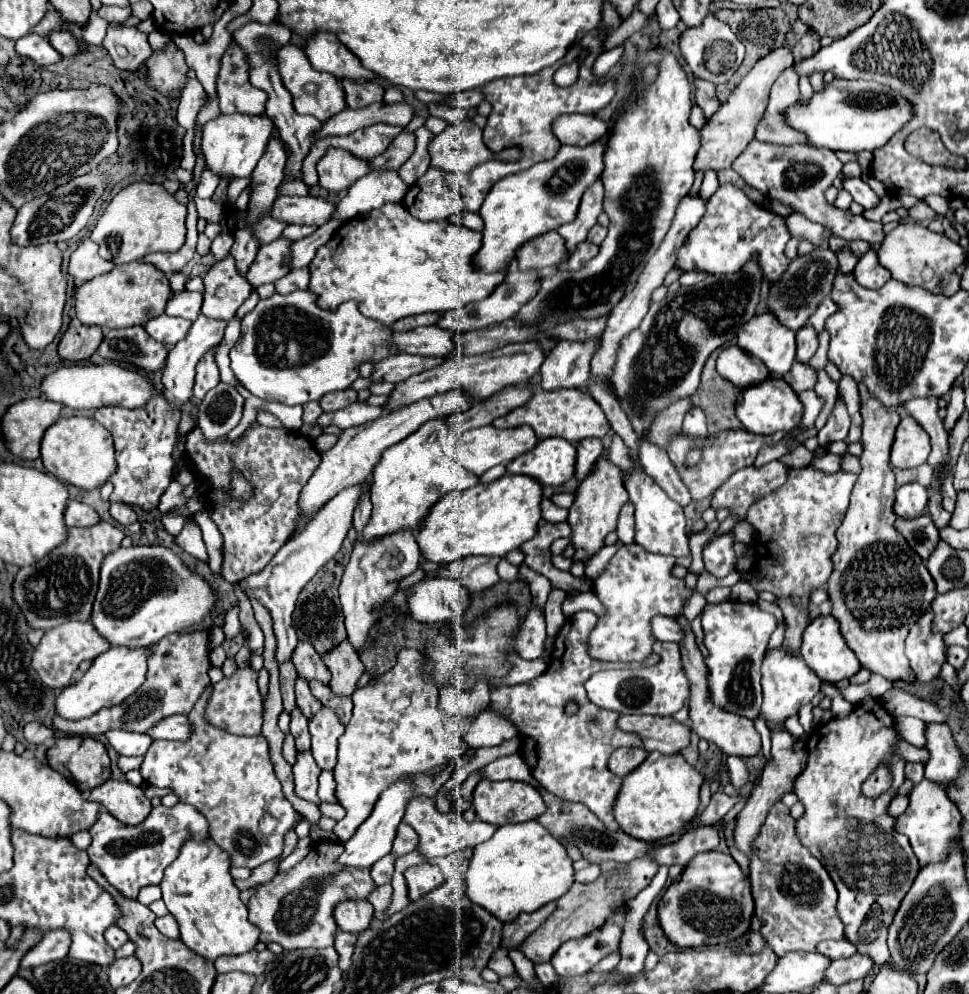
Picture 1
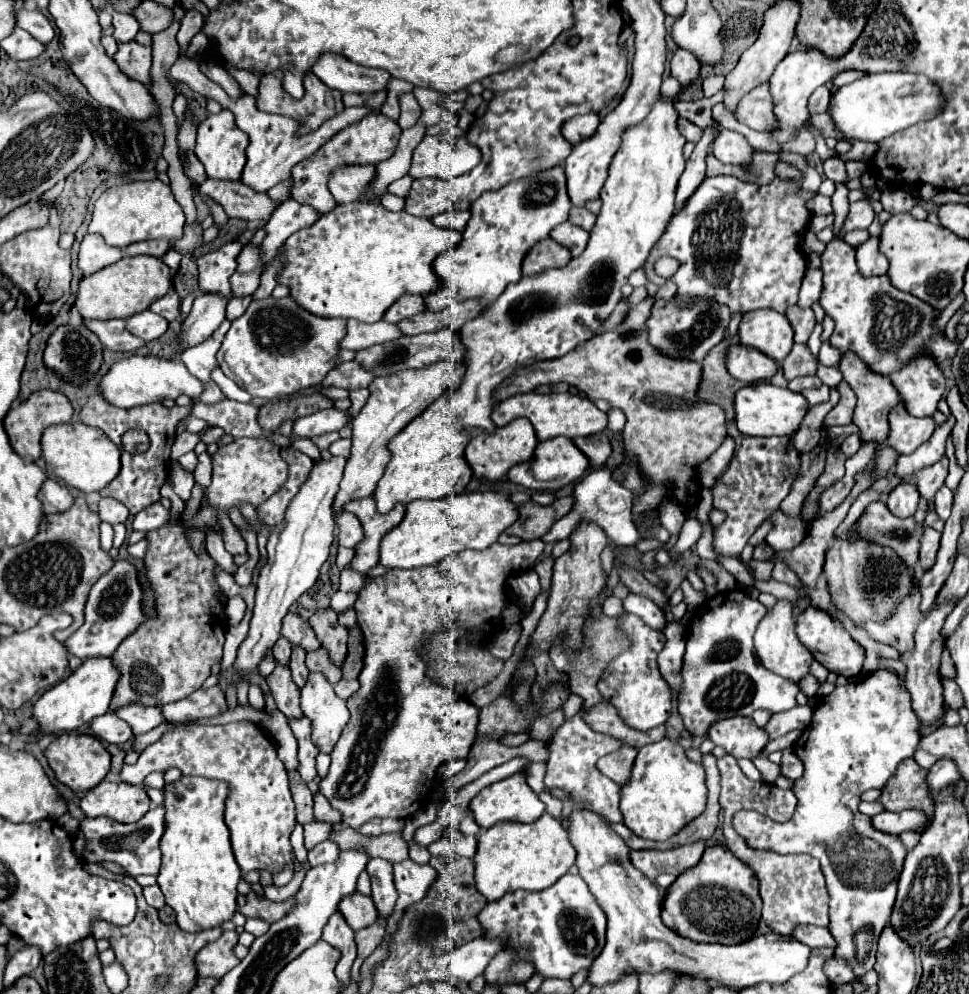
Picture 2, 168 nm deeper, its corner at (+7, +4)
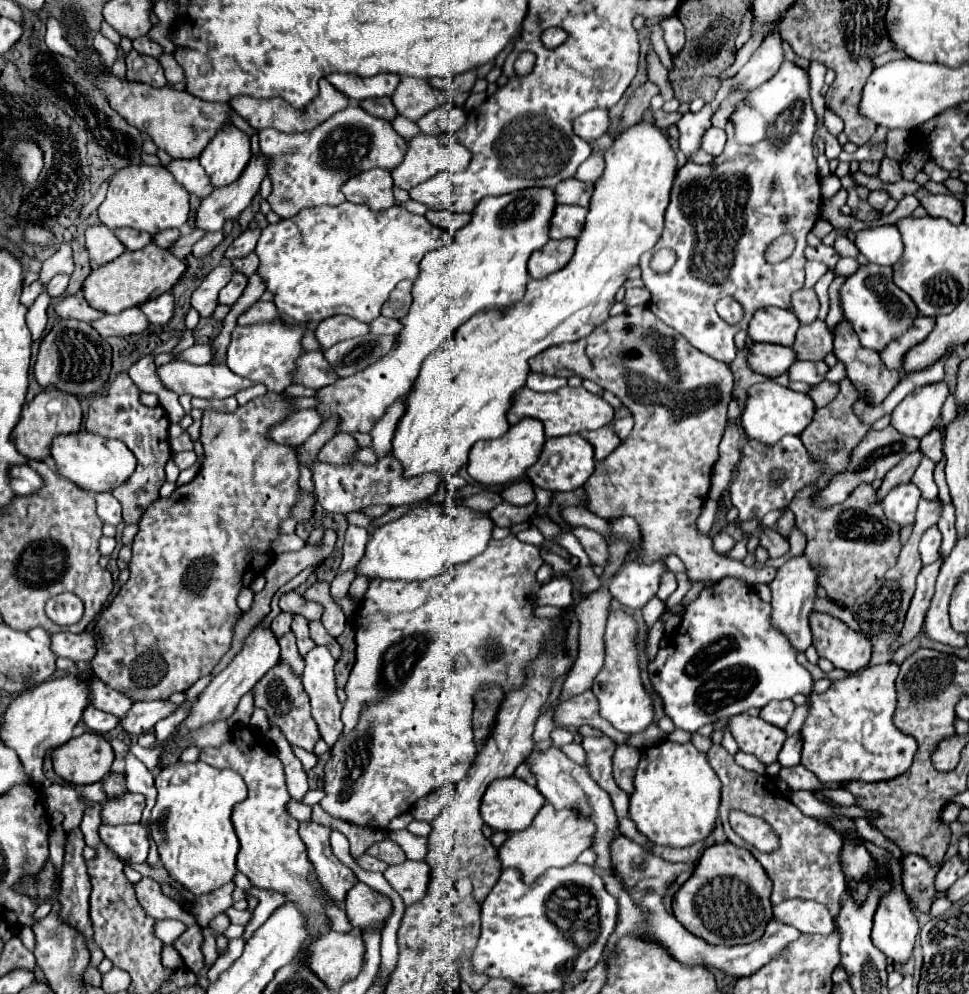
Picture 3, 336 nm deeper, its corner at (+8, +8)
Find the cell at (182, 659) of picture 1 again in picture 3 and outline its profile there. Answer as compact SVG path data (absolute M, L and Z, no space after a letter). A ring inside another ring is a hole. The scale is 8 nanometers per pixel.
M265 394L263 398L251 400L249 404L237 408L235 412L217 412L217 410L203 410L203 418L201 418L201 444L205 448L205 462L201 466L201 472L185 486L177 486L173 490L171 496L167 498L157 498L153 504L149 504L149 508L143 512L141 520L139 520L139 532L135 534L133 540L133 560L131 560L131 578L125 586L121 586L121 590L117 592L117 596L111 600L111 604L107 608L101 610L93 630L99 634L99 640L95 644L97 652L91 660L93 664L93 672L97 672L97 676L101 676L101 680L105 680L105 684L109 684L113 690L119 690L123 694L127 694L131 700L167 700L171 694L175 692L185 692L187 688L191 688L201 676L211 674L211 670L217 666L217 662L221 660L221 656L231 648L233 642L233 628L239 622L239 618L245 614L239 606L237 606L237 596L243 588L247 588L257 576L261 576L265 572L265 568L271 564L273 560L273 550L271 550L271 542L275 538L279 538L279 524L287 518L291 518L293 506L299 500L299 462L295 458L295 452L291 448L285 446L277 446L269 440L267 432L269 428L277 422L277 420L285 420L285 416L291 414L289 410L289 402L291 398L287 398L285 394Z

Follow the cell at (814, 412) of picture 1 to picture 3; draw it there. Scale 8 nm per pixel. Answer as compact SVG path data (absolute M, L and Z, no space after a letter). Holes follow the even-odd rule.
M797 360L791 368L789 368L789 380L799 380L805 384L819 384L821 380L825 380L829 366L819 360L819 362L809 362L809 360Z

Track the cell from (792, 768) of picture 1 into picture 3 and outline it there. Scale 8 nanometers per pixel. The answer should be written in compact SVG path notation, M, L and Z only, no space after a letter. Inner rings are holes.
M791 700L769 702L765 708L761 708L761 714L759 716L763 720L767 720L769 724L775 724L779 728L785 728L787 722L789 722L789 718L791 718L791 714L793 714L793 710L795 710L795 706L793 706Z

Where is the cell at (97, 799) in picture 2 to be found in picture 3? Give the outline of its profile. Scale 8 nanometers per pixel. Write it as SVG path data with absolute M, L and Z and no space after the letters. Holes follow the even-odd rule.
M125 794L117 804L103 804L103 824L119 826L119 824L137 824L141 820L141 812L145 808L143 794Z

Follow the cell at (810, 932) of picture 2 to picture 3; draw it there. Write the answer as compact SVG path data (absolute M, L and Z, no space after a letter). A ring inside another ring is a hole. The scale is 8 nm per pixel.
M783 900L773 908L775 918L783 920L785 924L795 926L803 934L829 934L835 928L835 920L825 904L815 900Z

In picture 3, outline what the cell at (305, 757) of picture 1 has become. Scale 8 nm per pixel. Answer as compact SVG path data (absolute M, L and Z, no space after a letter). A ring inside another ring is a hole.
M279 662L277 666L273 666L251 690L253 692L253 700L257 708L263 708L267 712L267 718L271 722L271 726L277 726L281 730L281 734L289 740L291 746L299 746L305 748L307 752L313 750L315 742L321 738L317 724L311 716L311 704L309 704L309 696L303 690L303 682L301 676L293 674L293 670L289 668L289 664Z

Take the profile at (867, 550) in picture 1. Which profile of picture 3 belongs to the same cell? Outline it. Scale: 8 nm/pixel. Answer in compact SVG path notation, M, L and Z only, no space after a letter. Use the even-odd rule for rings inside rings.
M839 322L835 328L833 328L833 336L835 336L835 346L833 346L833 354L837 356L839 362L845 364L847 368L847 376L849 380L853 380L857 384L857 388L861 388L861 392L865 392L869 396L869 404L875 406L875 404L881 404L885 400L885 396L897 386L899 382L899 372L897 370L889 370L883 360L879 358L879 352L875 350L869 350L869 348L863 348L853 326L849 322Z

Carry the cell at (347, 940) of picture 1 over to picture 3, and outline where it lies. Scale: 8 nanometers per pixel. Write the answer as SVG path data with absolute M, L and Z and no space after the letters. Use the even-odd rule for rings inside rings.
M299 822L299 836L307 846L309 860L313 862L321 884L327 890L327 894L335 900L335 904L341 906L349 888L357 884L357 876L333 854L329 834L331 828L319 826L315 822Z

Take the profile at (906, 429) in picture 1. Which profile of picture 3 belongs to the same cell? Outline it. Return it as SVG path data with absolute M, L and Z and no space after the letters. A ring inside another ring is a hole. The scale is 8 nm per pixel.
M935 382L915 388L893 410L891 426L905 436L923 438L937 424L947 394L949 388L945 382Z

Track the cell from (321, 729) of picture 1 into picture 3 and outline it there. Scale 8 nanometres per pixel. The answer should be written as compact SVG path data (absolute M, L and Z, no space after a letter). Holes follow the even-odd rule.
M315 646L305 654L303 686L311 698L313 718L319 726L321 738L331 748L341 736L341 704L335 686L335 658L325 646Z

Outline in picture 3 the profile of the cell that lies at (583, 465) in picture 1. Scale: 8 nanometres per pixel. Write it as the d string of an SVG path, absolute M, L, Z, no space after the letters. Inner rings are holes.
M613 426L597 428L597 430L591 430L591 432L581 432L581 436L585 436L593 444L595 460L607 458L621 444L621 440L619 440L619 436L617 436Z

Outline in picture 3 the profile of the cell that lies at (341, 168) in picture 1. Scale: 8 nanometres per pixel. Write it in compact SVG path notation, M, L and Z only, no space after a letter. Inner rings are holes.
M375 168L369 172L361 172L357 178L349 178L341 192L353 204L367 204L373 212L387 210L397 204L393 196L393 178L389 170Z

